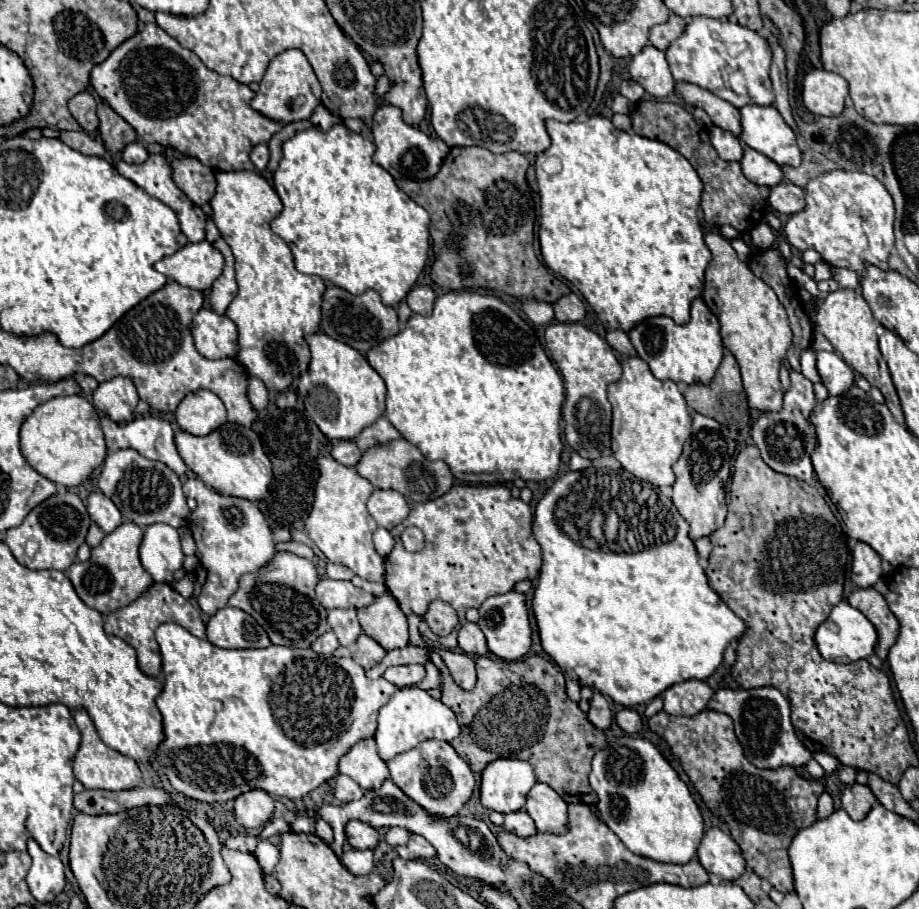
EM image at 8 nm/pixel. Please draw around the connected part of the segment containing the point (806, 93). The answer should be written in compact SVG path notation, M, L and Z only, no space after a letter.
M810 70L802 84L804 106L818 116L840 116L848 96L848 82L826 70Z

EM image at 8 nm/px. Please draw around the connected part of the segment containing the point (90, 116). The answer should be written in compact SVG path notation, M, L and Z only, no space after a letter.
M80 92L68 102L70 114L76 118L76 122L86 130L94 132L98 128L98 116L96 116L96 100L90 92Z

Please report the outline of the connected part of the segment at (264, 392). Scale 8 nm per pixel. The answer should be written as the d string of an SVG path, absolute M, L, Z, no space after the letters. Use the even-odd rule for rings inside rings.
M250 376L250 380L248 380L248 398L256 410L262 410L262 406L268 404L268 388L256 376Z

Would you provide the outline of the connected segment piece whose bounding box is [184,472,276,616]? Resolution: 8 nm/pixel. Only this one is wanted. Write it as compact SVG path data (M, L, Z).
M188 472L186 476L184 490L186 496L194 496L198 504L196 510L190 514L188 526L196 540L196 556L206 568L206 584L194 598L202 612L212 616L216 610L226 606L228 598L236 592L238 578L242 574L258 570L260 566L264 566L264 562L268 562L268 558L272 558L272 554L276 554L274 538L256 502L236 496L222 496L216 490L208 488L192 472Z

